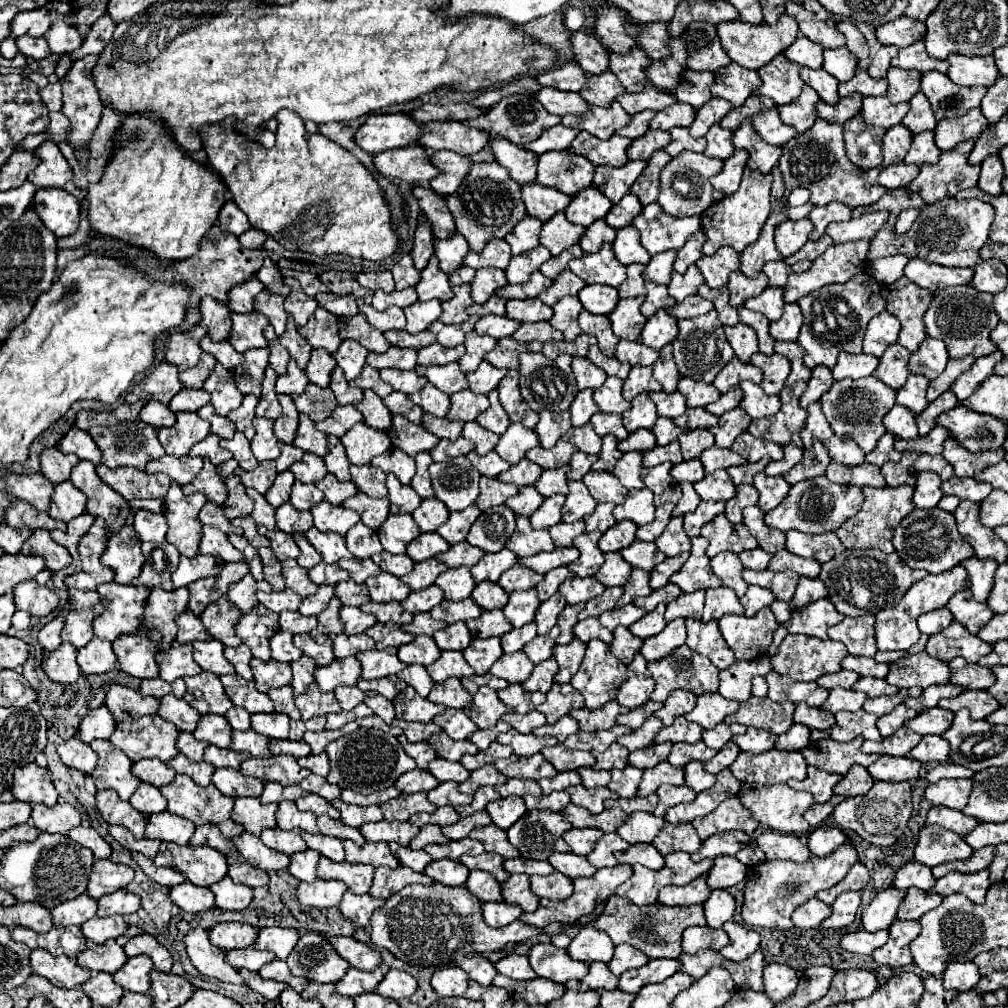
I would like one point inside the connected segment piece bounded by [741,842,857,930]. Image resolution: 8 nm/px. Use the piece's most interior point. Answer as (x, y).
(777, 888)

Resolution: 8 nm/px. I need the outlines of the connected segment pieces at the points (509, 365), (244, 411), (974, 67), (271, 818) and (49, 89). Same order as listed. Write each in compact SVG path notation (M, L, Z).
M511 336L505 340L499 340L497 346L489 352L485 358L489 364L495 368L505 368L505 370L519 370L519 354L523 352L541 352L543 342L515 342Z
M245 396L245 398L243 398L243 404L241 404L237 410L229 412L229 416L227 416L231 422L235 422L237 430L241 430L249 440L253 440L253 436L255 436L253 418L255 418L257 402L259 402L257 396Z
M953 54L949 60L949 72L947 76L961 86L991 86L999 78L997 66L993 56L979 56L979 58L967 58Z
M235 798L231 820L245 826L247 832L259 836L263 828L277 828L275 804L263 806L259 798Z
M55 82L55 84L47 84L45 88L41 88L41 98L47 104L47 108L51 112L61 110L61 94L63 94L63 82Z

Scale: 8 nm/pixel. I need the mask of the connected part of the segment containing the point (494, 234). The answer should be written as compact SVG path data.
M497 162L475 164L459 192L447 196L447 206L455 218L457 232L465 236L473 252L481 252L489 240L505 238L525 216L521 186L509 176L507 168Z

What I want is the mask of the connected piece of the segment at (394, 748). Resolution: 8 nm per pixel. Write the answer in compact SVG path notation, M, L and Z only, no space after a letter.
M359 728L349 736L343 736L335 742L331 742L325 748L329 756L331 770L327 774L327 782L339 786L339 788L353 788L361 794L373 794L377 790L387 790L395 784L395 780L413 770L417 764L411 760L411 756L405 754L401 744L393 734L385 734L375 728Z

